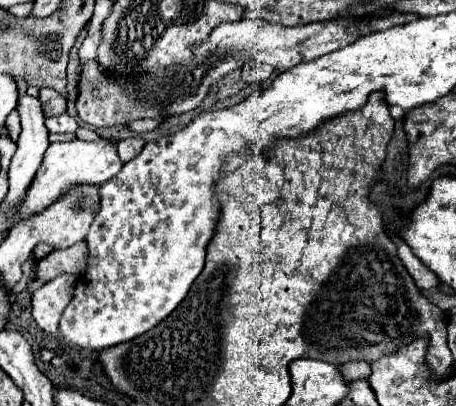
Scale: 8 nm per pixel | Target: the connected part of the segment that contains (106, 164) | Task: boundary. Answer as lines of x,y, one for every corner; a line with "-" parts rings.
72,139
72,141
64,141
64,143
52,143
44,155
44,161
28,189
26,201
22,203
16,221
26,219
26,215
38,213
44,207
48,207
48,203
54,203
68,187
76,185
76,183
106,183
108,179
112,179
120,169
122,169
122,161
118,157
118,141
114,139
96,139
96,141
80,141
80,139

